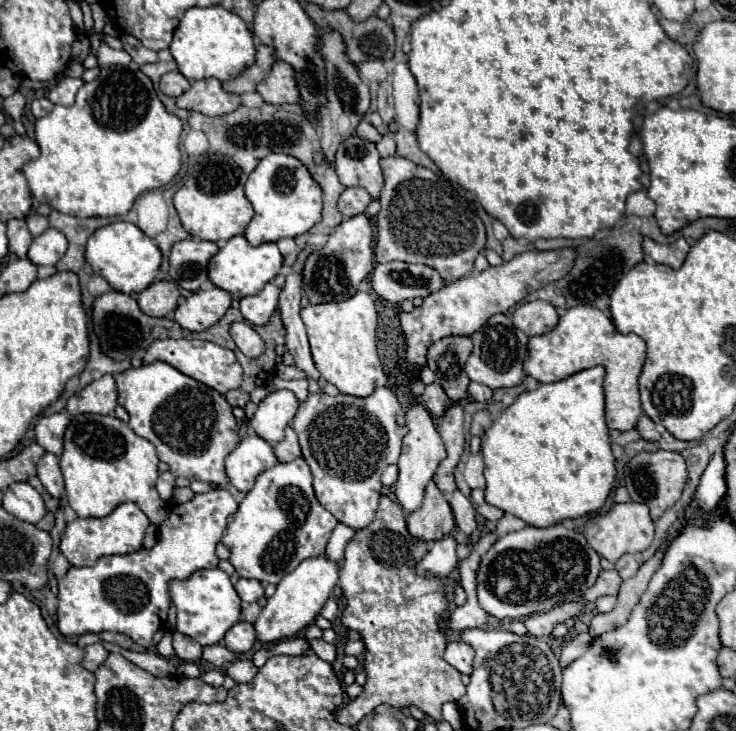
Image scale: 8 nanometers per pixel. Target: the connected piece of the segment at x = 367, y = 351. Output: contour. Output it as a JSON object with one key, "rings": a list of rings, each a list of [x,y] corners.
{"rings":[[[357,292],[345,302],[329,304],[309,304],[301,310],[303,324],[309,334],[311,354],[321,372],[321,376],[339,388],[341,394],[367,398],[377,386],[385,386],[387,378],[377,354],[377,310],[369,294]]]}

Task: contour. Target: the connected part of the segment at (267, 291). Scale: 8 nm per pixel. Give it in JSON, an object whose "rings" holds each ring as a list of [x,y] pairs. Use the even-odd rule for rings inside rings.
{"rings":[[[269,282],[259,294],[241,298],[241,314],[243,314],[243,318],[253,326],[267,324],[267,320],[271,318],[271,314],[277,308],[279,292],[281,290],[273,282]]]}

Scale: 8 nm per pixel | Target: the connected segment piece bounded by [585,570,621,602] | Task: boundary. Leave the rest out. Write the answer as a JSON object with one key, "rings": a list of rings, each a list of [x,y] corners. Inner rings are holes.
{"rings":[[[601,570],[597,582],[585,592],[585,600],[595,602],[599,596],[605,596],[605,594],[617,594],[619,586],[621,586],[621,578],[619,578],[617,570],[611,570],[611,572]]]}

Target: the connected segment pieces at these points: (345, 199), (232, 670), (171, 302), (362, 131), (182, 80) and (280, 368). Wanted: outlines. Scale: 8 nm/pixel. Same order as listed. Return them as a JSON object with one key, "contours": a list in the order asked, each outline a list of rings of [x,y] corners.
{"contours":[[[[345,188],[343,194],[339,196],[337,208],[343,216],[351,218],[357,214],[363,214],[365,208],[369,206],[369,202],[371,202],[371,196],[363,188]]],[[[237,660],[227,668],[227,674],[235,680],[235,682],[251,682],[253,676],[257,674],[257,668],[251,660]]],[[[153,282],[149,288],[145,288],[139,296],[139,308],[141,312],[145,312],[147,316],[153,318],[163,318],[169,316],[175,308],[177,308],[177,300],[179,300],[179,290],[175,282]]],[[[361,120],[359,126],[357,126],[357,136],[361,140],[367,140],[367,142],[379,142],[381,140],[381,134],[367,122],[367,120]]],[[[173,70],[173,72],[167,72],[167,74],[161,76],[159,90],[161,90],[165,96],[177,98],[177,96],[181,96],[181,94],[189,88],[189,84],[191,84],[191,82],[189,82],[183,74],[179,74],[177,70]]],[[[277,364],[275,372],[279,378],[283,380],[293,380],[293,378],[305,378],[305,374],[301,370],[297,370],[295,366],[285,366],[285,364]]]]}

